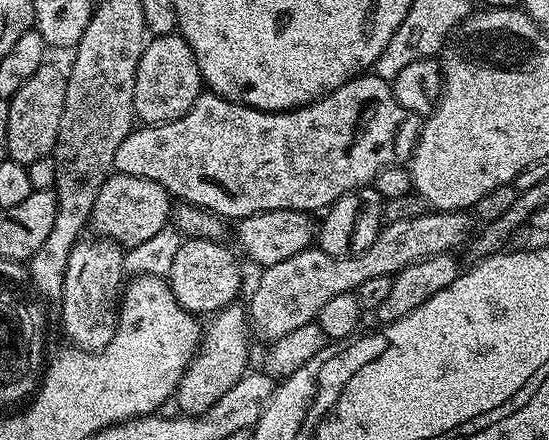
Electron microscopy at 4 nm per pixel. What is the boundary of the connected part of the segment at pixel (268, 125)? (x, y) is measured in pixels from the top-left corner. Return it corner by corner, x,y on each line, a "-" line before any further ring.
374,74
354,76
349,82
345,82
345,86
333,90
325,98
300,108
294,108
288,112
257,110
244,104
229,102
217,95
216,92
204,90
199,93
197,102
181,118
177,118
168,124
139,126
132,130
125,138
125,142
121,142
121,146
117,146
114,171
125,176
145,178
146,180
157,182
166,192
170,192
176,201
184,204
195,204
199,208
215,212
224,218
230,218
230,216
242,218
244,216
252,216
258,212
289,210
290,208
298,212
315,214
315,211
318,213
320,210
330,208
333,201
341,198
345,193
354,192
356,188
370,185
374,181
375,175
381,169
388,168
394,164
406,165
411,159
411,153
415,150
416,142
419,141
420,127
421,117
409,110
405,110
405,106
401,106
401,102
397,102
397,98
392,94
390,83

